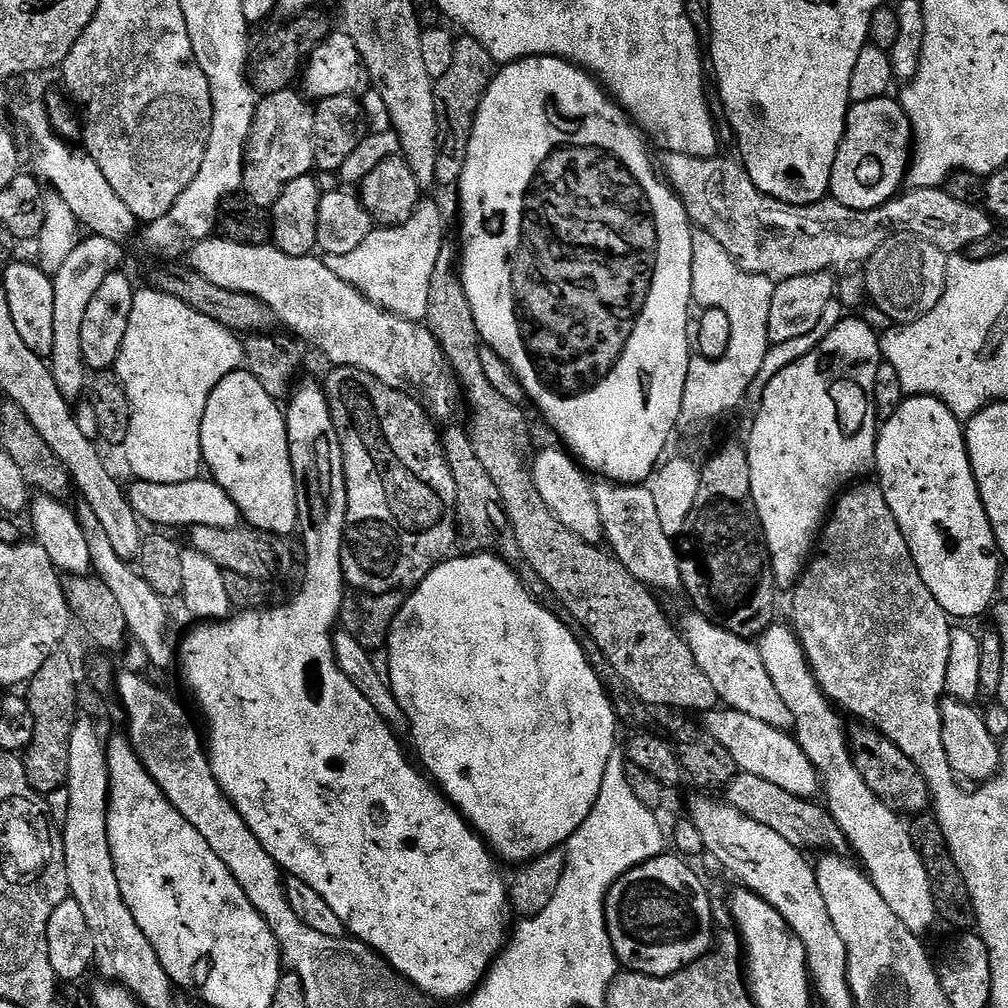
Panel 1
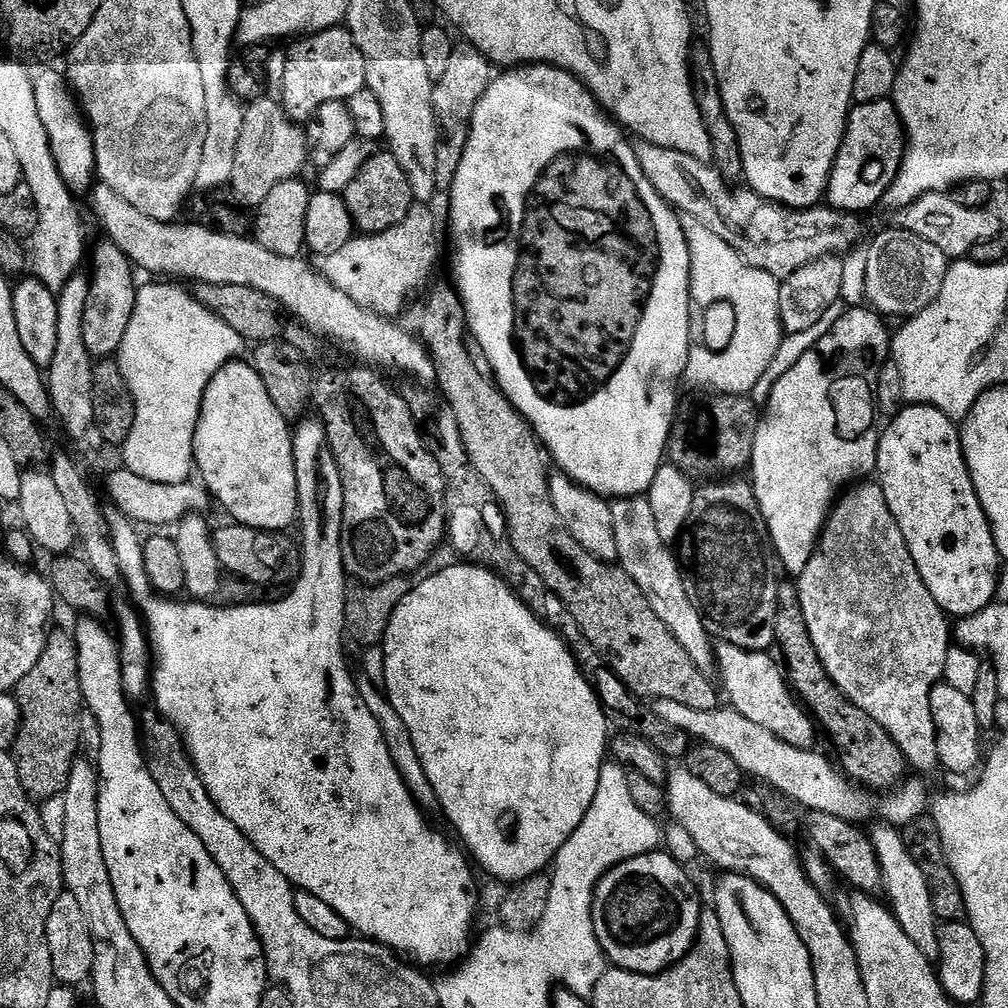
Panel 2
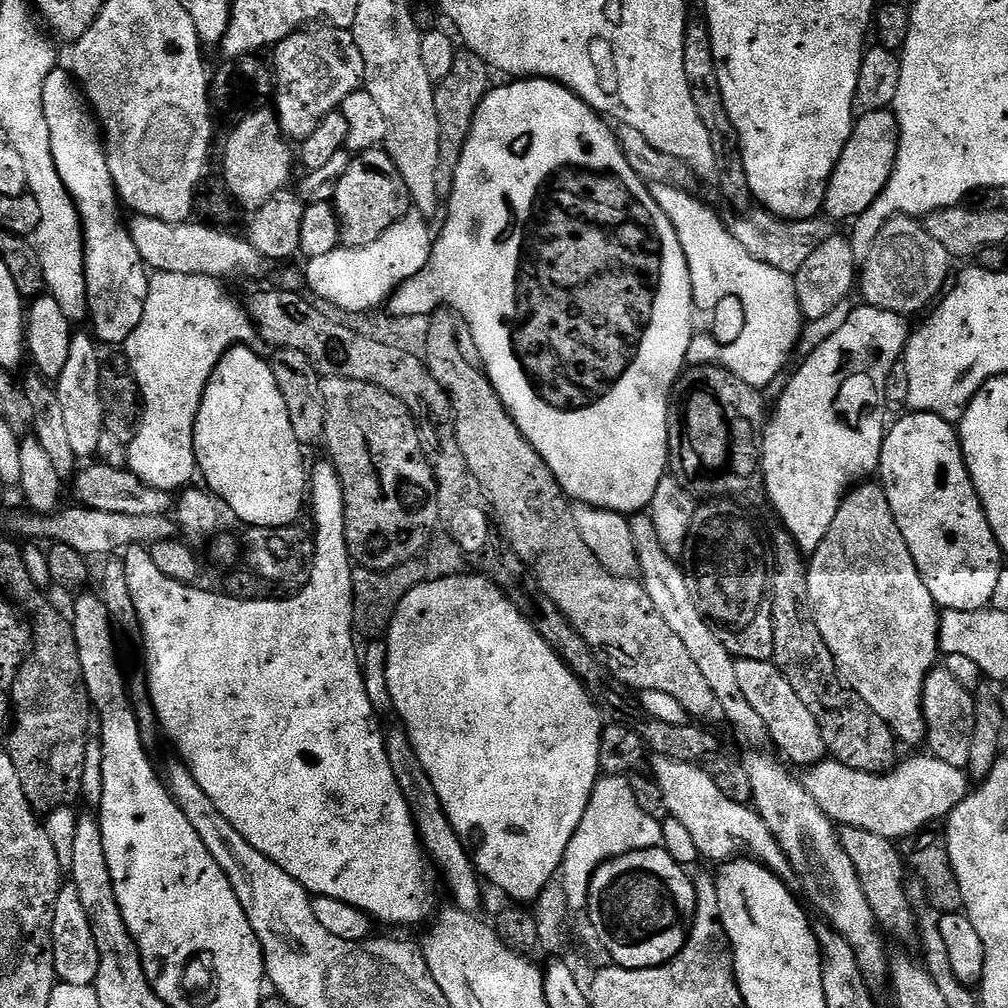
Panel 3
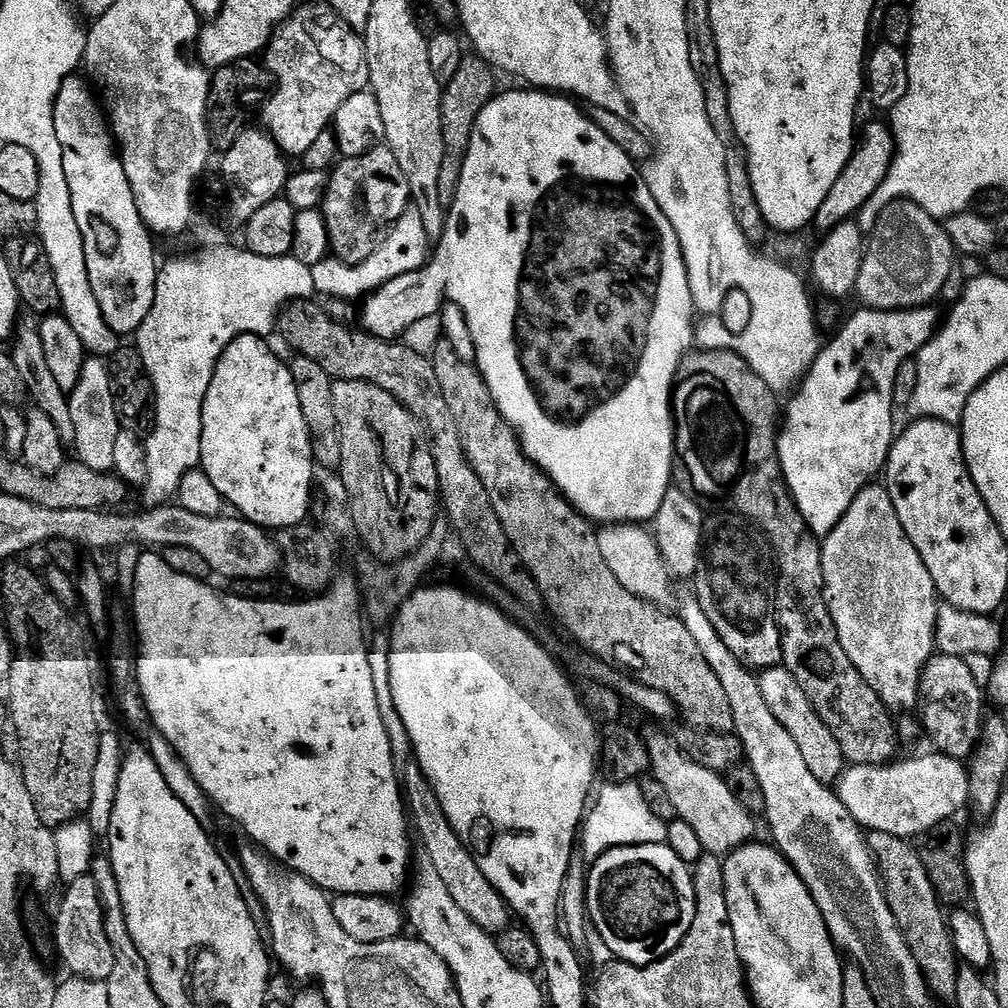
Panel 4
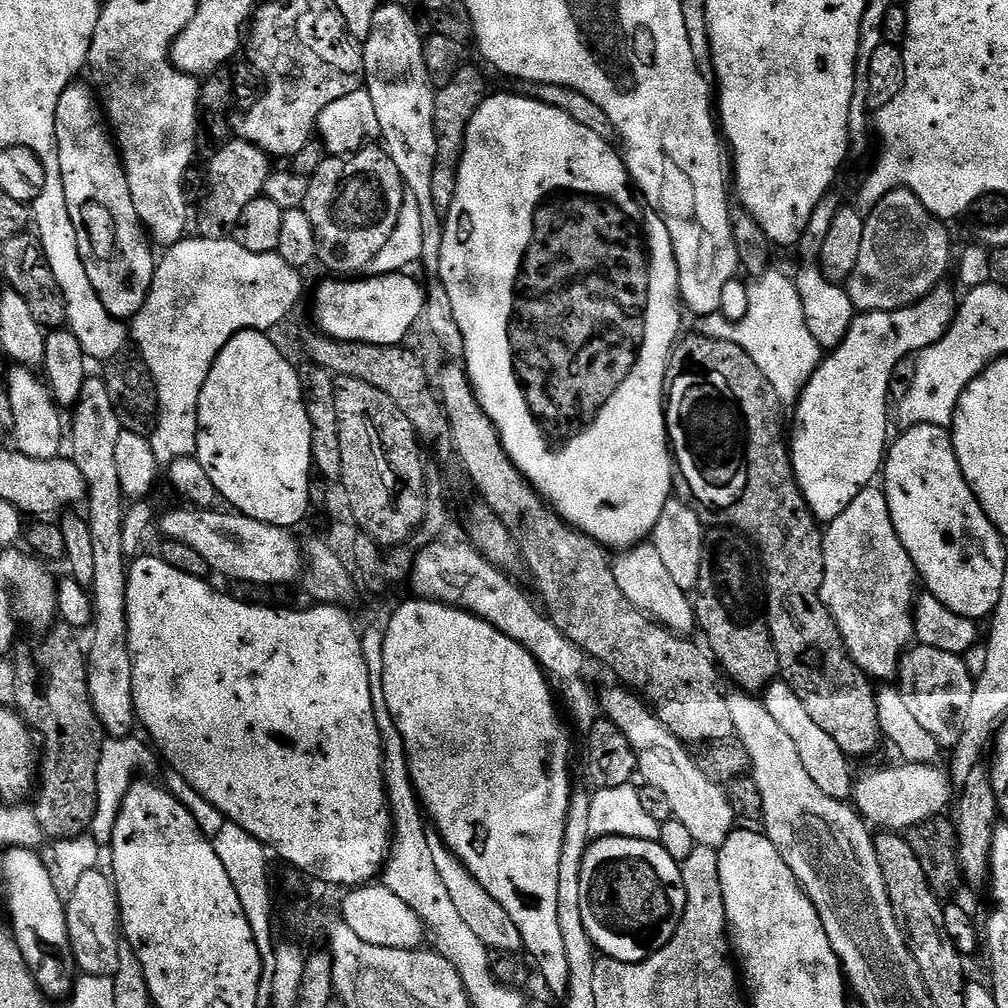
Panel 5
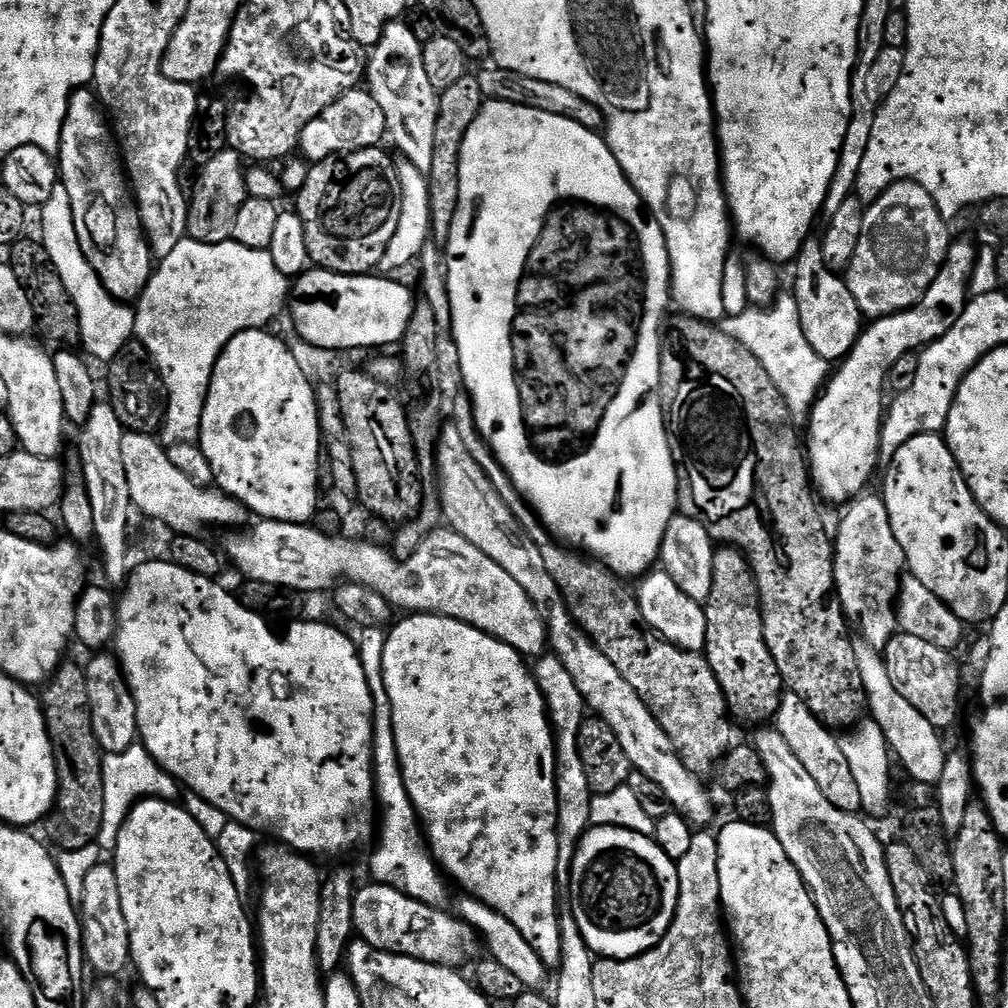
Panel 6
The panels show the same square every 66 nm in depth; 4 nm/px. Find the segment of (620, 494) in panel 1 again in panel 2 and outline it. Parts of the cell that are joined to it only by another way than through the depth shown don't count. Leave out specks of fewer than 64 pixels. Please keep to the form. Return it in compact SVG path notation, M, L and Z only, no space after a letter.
M625 496L611 501L614 538L616 539L616 560L636 585L642 590L646 602L666 622L668 629L678 638L682 650L690 654L690 658L705 674L714 668L714 654L708 632L704 628L702 618L698 618L698 610L694 610L694 602L690 602L690 594L686 594L684 577L680 570L677 553L670 549L669 541L658 534L658 526L654 523L654 510L650 510L650 502L644 496Z

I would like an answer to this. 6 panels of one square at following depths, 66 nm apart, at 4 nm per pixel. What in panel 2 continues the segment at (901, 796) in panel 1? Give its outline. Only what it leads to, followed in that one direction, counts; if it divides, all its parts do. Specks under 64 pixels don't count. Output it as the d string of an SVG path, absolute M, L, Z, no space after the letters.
M799 599L779 601L775 609L774 631L778 647L784 651L784 660L788 663L787 679L795 695L812 707L817 722L832 739L832 744L840 755L838 764L843 775L868 790L891 790L897 787L905 779L904 771L909 771L908 761L905 760L900 747L890 738L888 731L874 718L867 716L862 709L856 708L854 702L846 699L836 688L836 683L826 674L818 658L818 650L814 650L814 642L810 642Z

